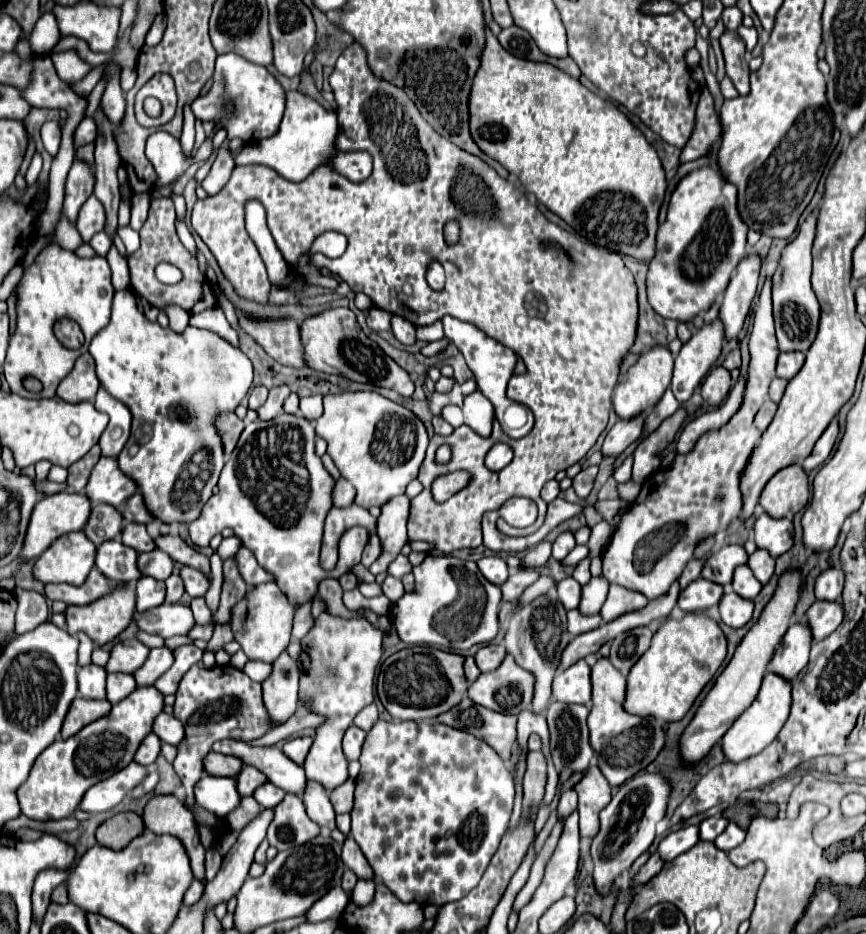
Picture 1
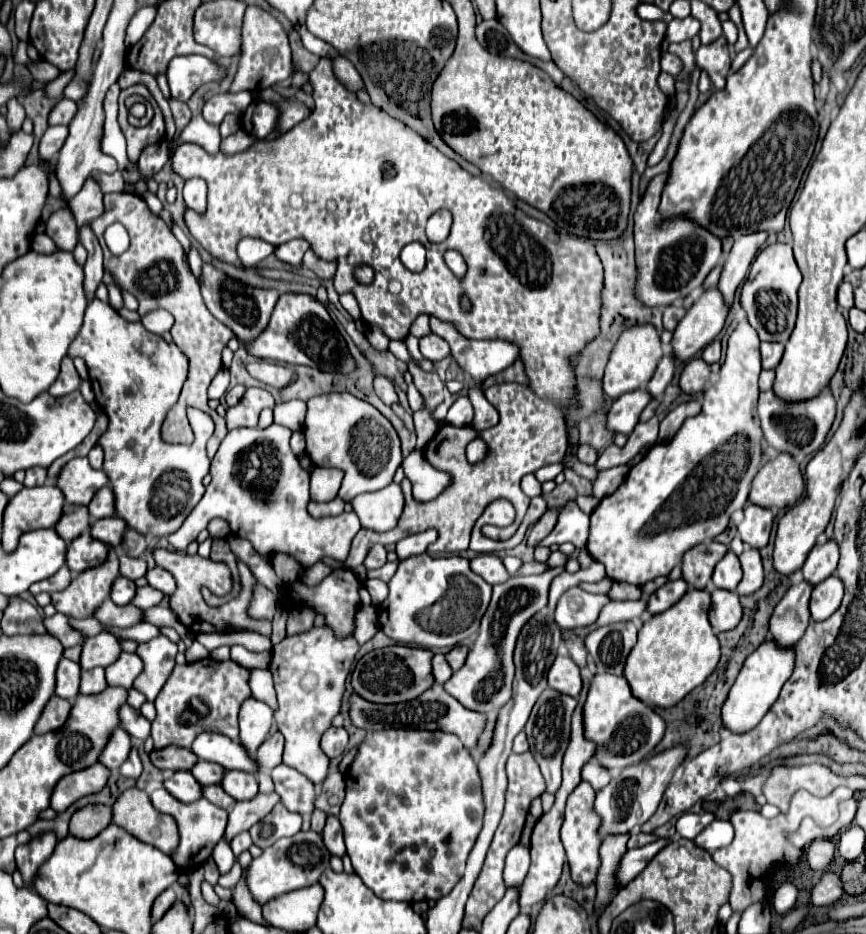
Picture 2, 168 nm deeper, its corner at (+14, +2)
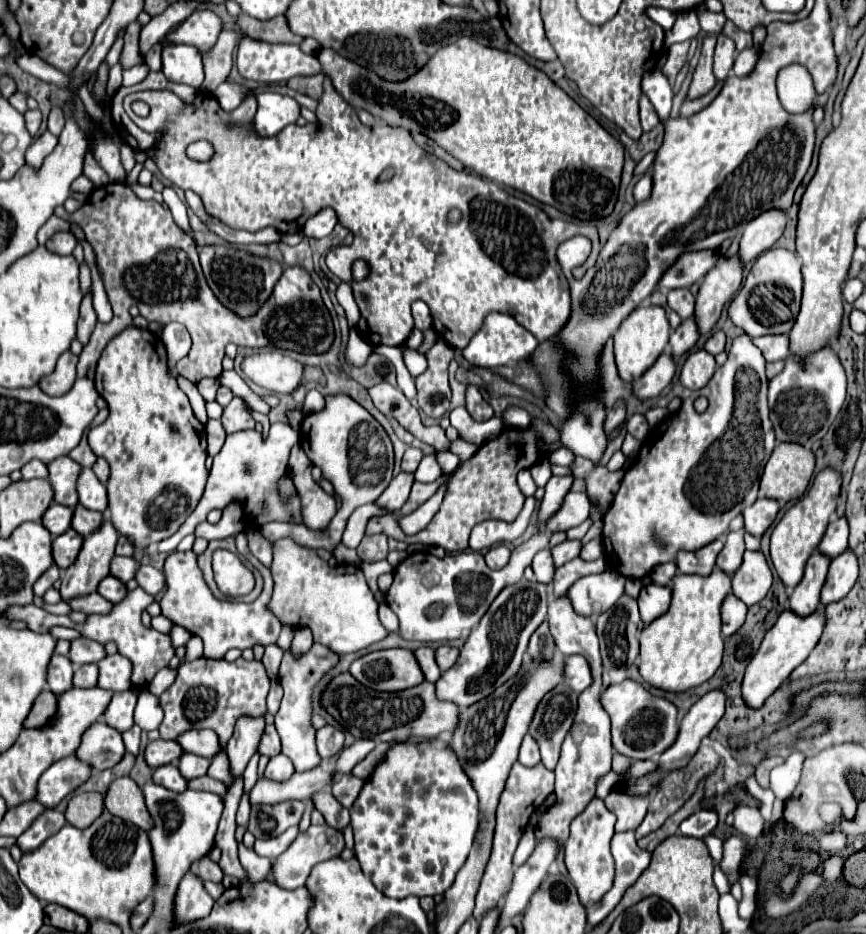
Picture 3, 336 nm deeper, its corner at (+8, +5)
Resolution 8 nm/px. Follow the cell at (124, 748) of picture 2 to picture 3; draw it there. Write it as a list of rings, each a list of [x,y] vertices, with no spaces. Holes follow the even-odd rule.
[[[99,721],[93,723],[79,743],[79,751],[75,751],[75,757],[87,765],[91,765],[93,771],[111,769],[121,761],[125,753],[125,745],[121,739],[121,733],[109,727],[107,723]]]

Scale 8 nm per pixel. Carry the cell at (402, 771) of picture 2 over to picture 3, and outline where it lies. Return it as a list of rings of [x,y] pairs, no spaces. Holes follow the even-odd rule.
[[[435,739],[435,741],[421,741],[421,743],[413,743],[413,741],[407,741],[407,743],[395,743],[385,759],[377,765],[377,769],[373,771],[371,779],[365,783],[363,791],[359,793],[357,801],[353,803],[351,807],[351,825],[353,825],[353,831],[355,831],[355,857],[359,859],[361,863],[361,869],[363,873],[367,875],[367,879],[371,879],[371,883],[387,897],[395,897],[395,899],[403,899],[403,897],[409,897],[409,895],[415,895],[415,897],[425,897],[425,895],[441,895],[445,893],[453,881],[455,881],[455,875],[457,871],[461,869],[461,865],[465,863],[469,851],[471,851],[471,845],[473,845],[473,837],[475,837],[475,831],[477,831],[477,821],[479,821],[479,799],[477,799],[477,793],[475,789],[471,787],[471,781],[467,779],[467,775],[463,773],[457,757],[453,755],[453,751],[447,749],[447,743]]]

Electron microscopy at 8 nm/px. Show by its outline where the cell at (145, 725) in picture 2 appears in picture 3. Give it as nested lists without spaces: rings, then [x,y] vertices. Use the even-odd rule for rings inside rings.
[[[131,689],[121,691],[121,693],[113,693],[111,703],[107,705],[107,711],[103,713],[103,721],[121,733],[131,729],[135,703],[137,703],[137,695]]]

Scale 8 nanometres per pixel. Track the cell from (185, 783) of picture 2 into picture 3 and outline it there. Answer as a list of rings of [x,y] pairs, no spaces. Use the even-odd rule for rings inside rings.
[[[163,765],[159,769],[153,769],[153,783],[163,785],[177,793],[187,789],[187,779],[183,779],[183,775],[179,773],[179,769],[175,765]]]

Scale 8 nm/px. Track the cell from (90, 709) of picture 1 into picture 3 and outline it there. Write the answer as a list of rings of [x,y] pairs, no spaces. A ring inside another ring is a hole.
[[[43,689],[39,693],[39,697],[35,699],[27,719],[23,721],[23,727],[25,729],[29,729],[29,727],[43,727],[55,715],[55,709],[57,709],[57,705],[55,705],[57,701],[55,699],[57,697],[49,689]]]

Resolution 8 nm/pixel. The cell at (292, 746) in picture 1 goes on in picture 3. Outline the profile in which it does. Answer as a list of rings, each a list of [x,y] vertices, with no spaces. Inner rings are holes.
[[[271,723],[265,725],[265,731],[263,731],[261,741],[259,741],[259,753],[267,755],[267,757],[273,757],[273,755],[281,753],[279,735],[277,735],[277,731],[275,731],[275,727]]]

